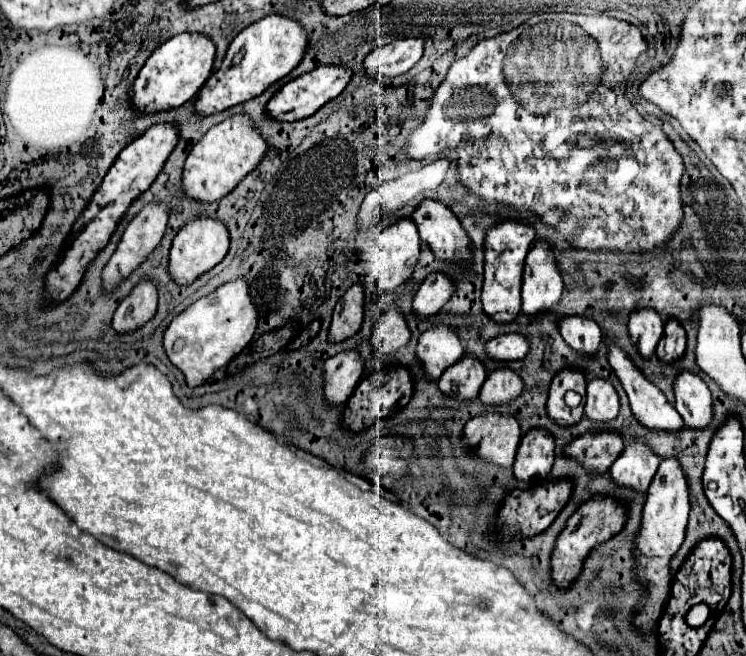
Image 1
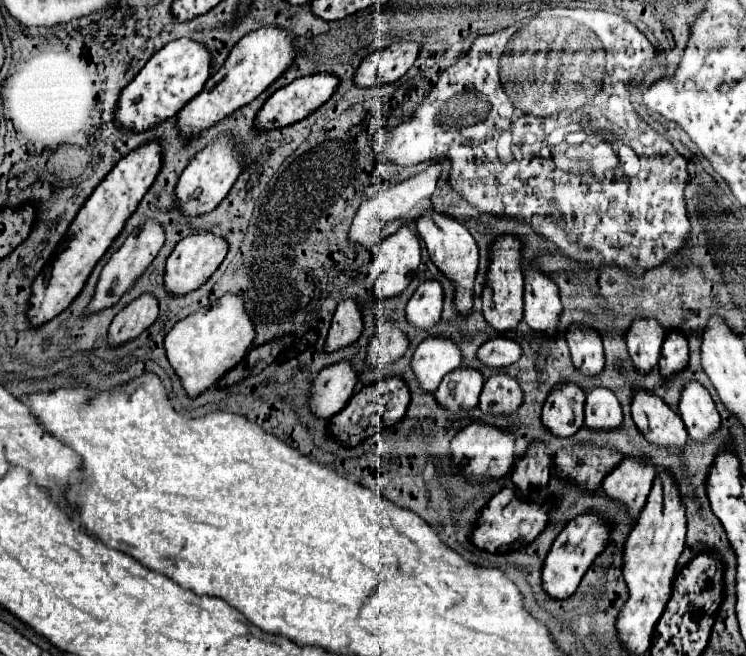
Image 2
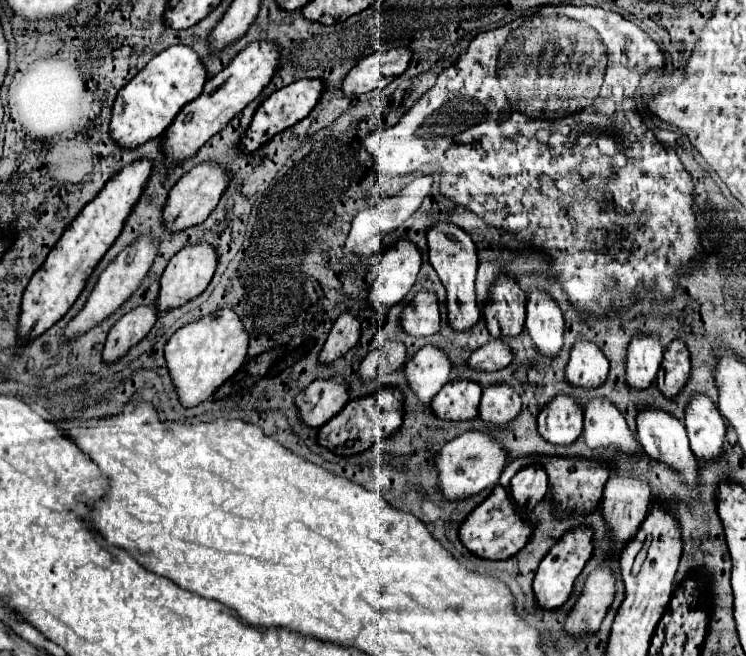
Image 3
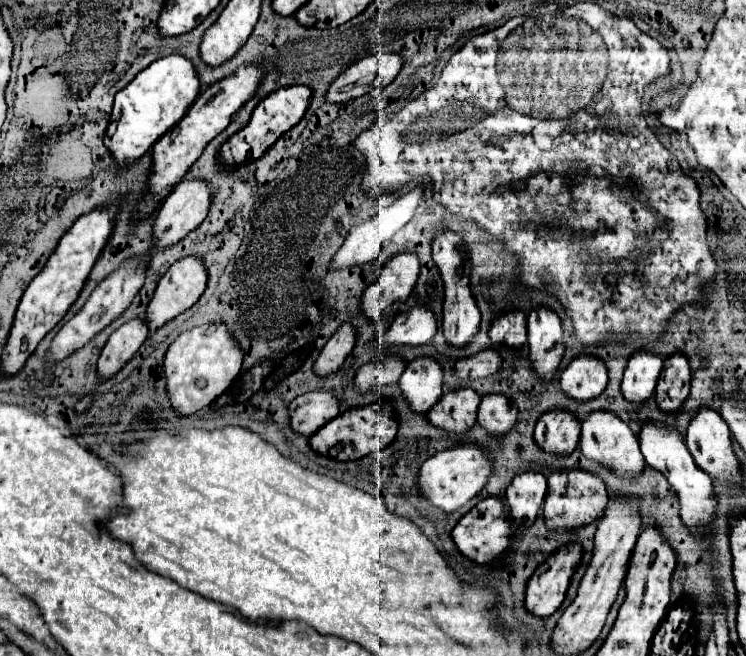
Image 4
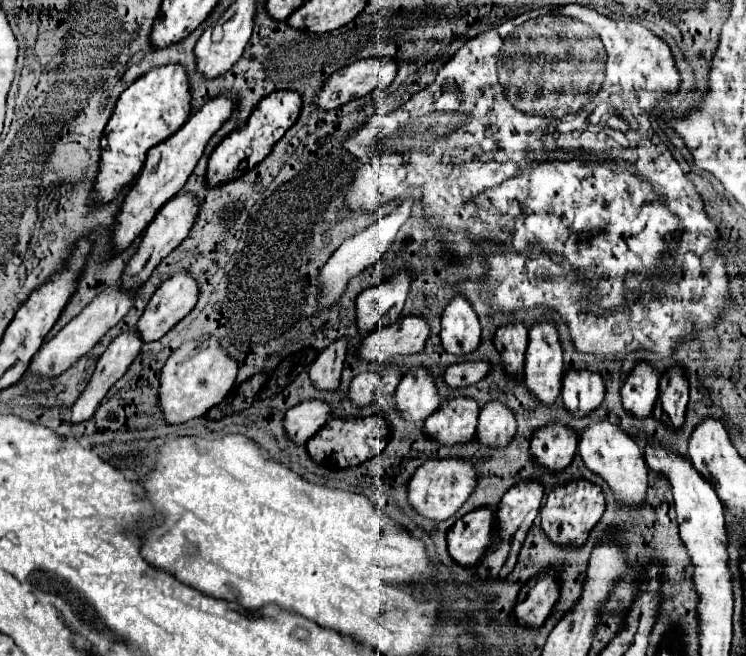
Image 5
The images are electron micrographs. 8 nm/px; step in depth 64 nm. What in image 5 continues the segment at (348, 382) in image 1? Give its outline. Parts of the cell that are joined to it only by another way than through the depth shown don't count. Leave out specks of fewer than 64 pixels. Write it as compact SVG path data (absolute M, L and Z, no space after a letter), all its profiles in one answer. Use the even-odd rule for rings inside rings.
M304 400L290 408L284 418L288 436L296 444L306 444L328 420L332 418L332 406L324 400Z

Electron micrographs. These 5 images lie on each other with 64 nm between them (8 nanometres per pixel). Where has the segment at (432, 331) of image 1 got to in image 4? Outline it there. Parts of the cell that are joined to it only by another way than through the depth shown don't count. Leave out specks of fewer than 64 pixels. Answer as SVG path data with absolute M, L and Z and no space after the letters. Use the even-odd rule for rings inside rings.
M420 356L406 366L400 378L400 388L418 414L426 414L440 398L444 386L444 368L430 356Z

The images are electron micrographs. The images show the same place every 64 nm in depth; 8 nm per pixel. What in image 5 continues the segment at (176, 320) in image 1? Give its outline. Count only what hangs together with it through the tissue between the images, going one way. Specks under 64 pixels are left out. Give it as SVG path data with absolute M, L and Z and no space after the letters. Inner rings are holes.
M198 336L172 350L160 376L160 408L166 422L180 424L206 414L214 404L222 402L234 386L238 362L226 354L216 336Z

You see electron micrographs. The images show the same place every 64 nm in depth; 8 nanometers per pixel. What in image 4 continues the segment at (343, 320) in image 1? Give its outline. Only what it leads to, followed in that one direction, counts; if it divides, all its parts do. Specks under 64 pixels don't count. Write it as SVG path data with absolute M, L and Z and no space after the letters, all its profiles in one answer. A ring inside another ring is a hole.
M344 322L330 336L330 340L326 342L326 346L322 348L318 360L314 362L314 372L318 376L326 376L326 374L336 372L342 366L344 358L354 348L354 342L356 342L356 330L354 330L354 326L350 322Z

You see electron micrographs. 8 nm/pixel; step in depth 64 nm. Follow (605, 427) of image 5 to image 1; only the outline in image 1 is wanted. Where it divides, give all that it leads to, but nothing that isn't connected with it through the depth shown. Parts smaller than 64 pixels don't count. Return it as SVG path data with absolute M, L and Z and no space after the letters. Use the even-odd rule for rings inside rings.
M604 378L590 380L584 416L596 422L610 422L618 416L618 410L620 410L620 402L618 402L618 392L614 390L614 386Z

